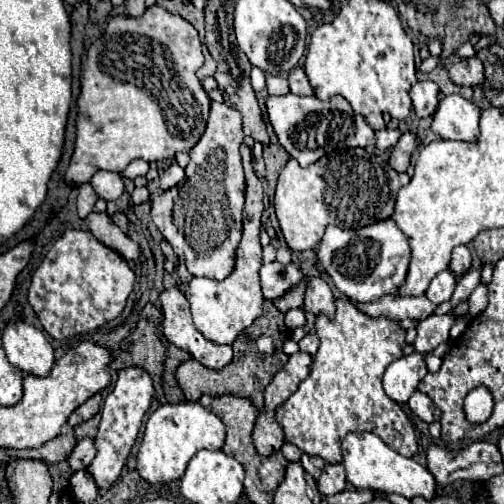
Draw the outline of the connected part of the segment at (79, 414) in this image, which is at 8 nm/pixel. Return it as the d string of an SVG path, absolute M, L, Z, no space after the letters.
M96 393L94 397L90 397L84 405L80 405L80 407L70 415L68 425L70 425L70 427L76 427L76 425L80 425L80 423L92 419L92 417L100 411L100 405L102 405L102 395Z

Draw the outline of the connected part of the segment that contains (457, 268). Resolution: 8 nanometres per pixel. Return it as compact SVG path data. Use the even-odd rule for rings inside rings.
M464 245L456 247L456 249L452 251L452 261L450 261L448 269L450 269L454 275L464 275L464 273L470 269L470 265L472 265L470 251L468 251Z

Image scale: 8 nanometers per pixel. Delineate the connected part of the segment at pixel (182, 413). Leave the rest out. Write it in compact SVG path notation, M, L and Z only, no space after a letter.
M176 403L160 405L146 421L146 431L138 451L138 473L148 483L170 483L184 475L188 461L200 449L222 449L224 423L204 409L200 403Z

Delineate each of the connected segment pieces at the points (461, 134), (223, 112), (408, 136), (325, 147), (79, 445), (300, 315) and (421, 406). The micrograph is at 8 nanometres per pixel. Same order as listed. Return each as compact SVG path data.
M462 95L440 97L438 109L432 115L430 129L442 139L472 141L480 133L478 129L480 109Z
M212 103L206 131L200 141L188 151L190 161L184 169L186 175L178 187L172 188L180 191L180 199L174 205L174 225L179 233L184 233L184 239L188 241L182 257L194 277L224 281L234 271L236 247L242 237L242 209L246 191L244 169L238 151L242 141L244 133L240 113L226 103Z
M402 133L402 137L398 139L398 143L394 145L392 153L390 153L390 167L396 171L406 171L410 165L410 155L412 151L418 147L418 137L414 133Z
M288 93L284 97L270 97L266 101L268 117L278 135L280 145L302 165L308 167L320 157L330 155L336 149L346 147L372 147L376 143L374 129L368 127L366 119L352 111L344 97L332 97L330 101L320 101L318 97L298 97Z
M86 437L86 439L76 441L76 445L66 461L74 471L78 471L78 469L86 469L90 465L90 461L94 459L94 455L96 455L96 447L94 447L92 439Z
M292 309L292 311L286 313L286 325L288 325L290 329L302 327L304 321L306 321L306 317L304 317L304 311L302 311L302 309Z
M414 391L408 399L408 407L414 415L418 415L422 421L426 423L432 423L432 421L438 421L440 419L440 411L436 411L436 405L428 399L428 395L424 395L422 391Z

